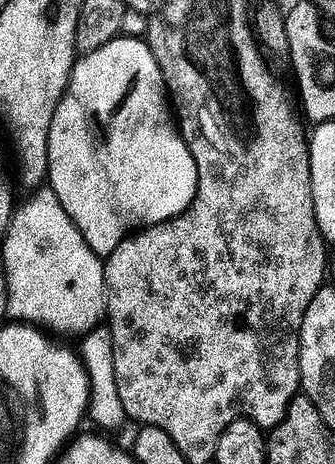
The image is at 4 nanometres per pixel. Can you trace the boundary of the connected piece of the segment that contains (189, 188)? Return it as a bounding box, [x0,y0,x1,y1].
[49,35,197,259]

